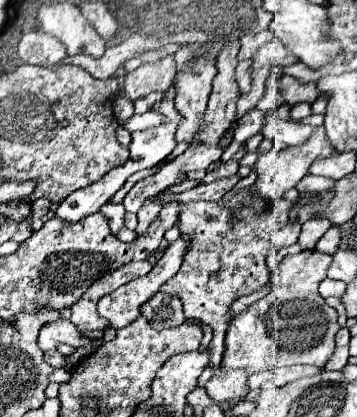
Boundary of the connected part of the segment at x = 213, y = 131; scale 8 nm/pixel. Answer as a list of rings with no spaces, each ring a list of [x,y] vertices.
[[[231,40],[225,42],[223,52],[217,56],[217,76],[213,80],[213,94],[209,98],[209,108],[205,116],[205,122],[209,122],[209,126],[201,136],[197,136],[197,140],[203,140],[207,144],[217,144],[225,128],[229,128],[229,124],[235,120],[237,100],[241,98],[235,80],[237,52],[239,52],[239,42]]]

